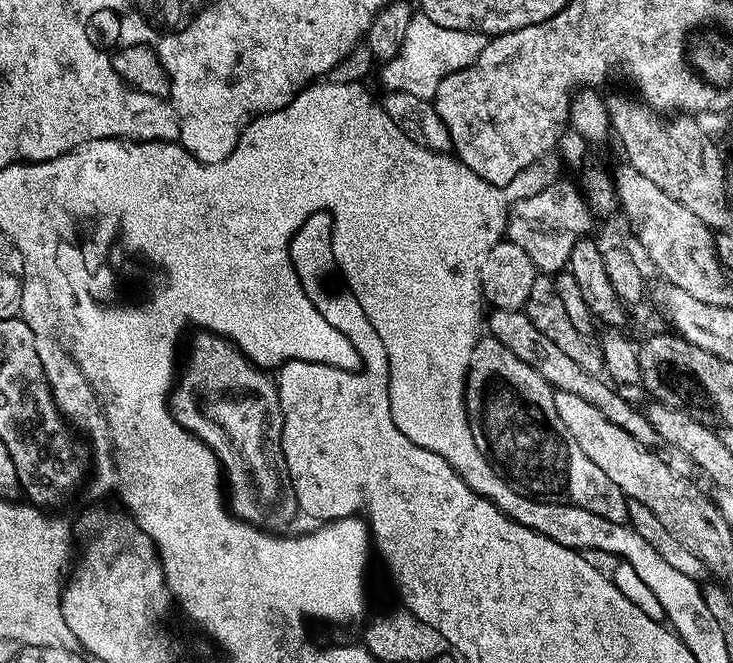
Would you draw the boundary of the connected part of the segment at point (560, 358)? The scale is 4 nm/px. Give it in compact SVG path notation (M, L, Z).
M492 308L489 313L489 316L488 313L486 316L486 328L490 335L498 338L498 342L502 342L510 350L514 350L514 354L518 354L518 358L522 358L522 362L538 369L542 378L546 378L546 382L552 385L553 389L561 392L573 392L586 398L586 402L598 406L598 410L602 410L602 414L606 414L606 418L610 418L610 422L622 426L622 430L626 430L626 434L630 434L641 444L652 446L657 443L658 437L655 428L645 413L639 407L633 406L626 398L622 398L619 391L607 379L586 372L582 366L578 366L578 362L574 362L574 358L570 358L564 351L558 350L558 346L554 346L554 342L550 342L550 338L546 338L546 334L542 334L542 330L538 330L538 326L534 326L534 322L530 322L527 312L519 308L514 310Z

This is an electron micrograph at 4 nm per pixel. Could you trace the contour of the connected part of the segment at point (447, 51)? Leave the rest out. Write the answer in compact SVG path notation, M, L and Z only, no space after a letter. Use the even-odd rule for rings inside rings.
M423 14L413 15L398 54L393 60L383 61L380 80L388 92L405 92L423 100L432 100L438 90L438 82L442 82L446 74L473 64L488 41L489 37L483 32L450 30L446 26L438 26L438 22L430 22L430 18Z

